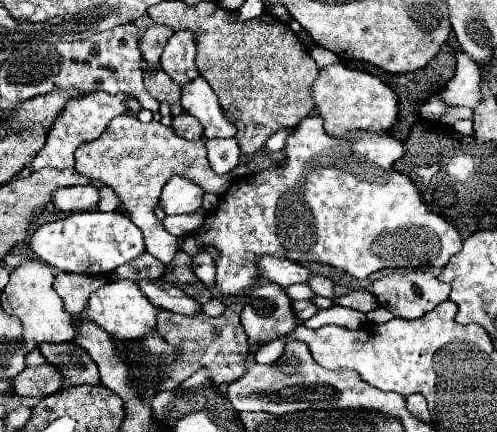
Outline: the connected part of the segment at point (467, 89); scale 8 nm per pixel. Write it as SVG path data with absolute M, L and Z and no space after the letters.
M457 51L457 71L455 77L447 83L445 91L441 93L443 99L449 105L463 105L463 107L475 107L481 103L481 73L479 65L471 61L463 51Z

